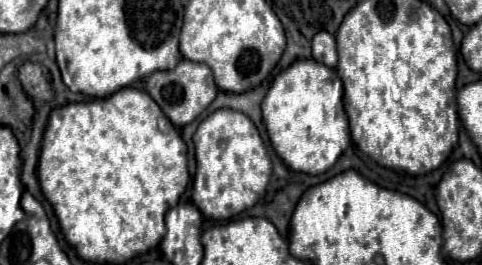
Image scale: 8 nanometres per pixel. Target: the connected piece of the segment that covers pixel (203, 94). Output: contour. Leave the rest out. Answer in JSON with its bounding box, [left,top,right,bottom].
[146,59,216,129]

